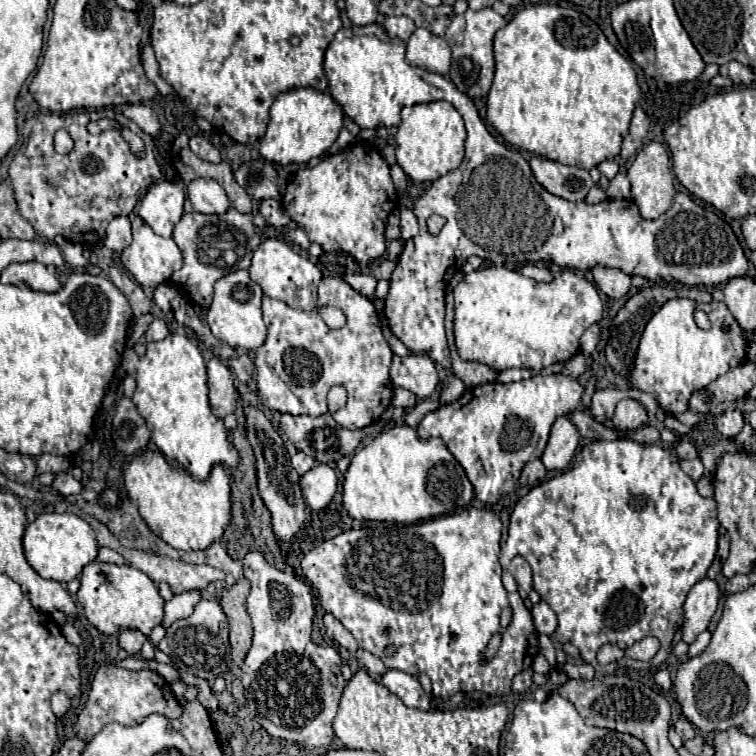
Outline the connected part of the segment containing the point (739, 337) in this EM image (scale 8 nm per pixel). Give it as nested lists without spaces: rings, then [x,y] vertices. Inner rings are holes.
[[[675,298],[663,304],[661,310],[647,322],[635,354],[629,382],[633,388],[651,394],[665,410],[665,414],[679,416],[687,410],[693,392],[707,388],[707,384],[711,384],[717,376],[727,374],[731,368],[743,362],[745,348],[747,340],[743,336],[743,330],[723,302],[699,304],[689,298]],[[697,308],[709,316],[709,332],[701,330],[695,324],[693,312]],[[725,324],[729,326],[729,330],[723,328]]]

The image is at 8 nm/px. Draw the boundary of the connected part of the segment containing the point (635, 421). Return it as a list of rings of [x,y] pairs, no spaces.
[[[623,398],[617,404],[617,414],[613,414],[613,426],[619,432],[633,432],[647,422],[647,410],[633,398]]]

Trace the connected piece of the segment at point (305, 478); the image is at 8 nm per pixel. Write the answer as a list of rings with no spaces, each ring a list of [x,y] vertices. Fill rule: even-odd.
[[[317,464],[311,468],[311,472],[301,476],[301,490],[311,510],[323,510],[337,490],[337,476],[333,468],[327,464]]]

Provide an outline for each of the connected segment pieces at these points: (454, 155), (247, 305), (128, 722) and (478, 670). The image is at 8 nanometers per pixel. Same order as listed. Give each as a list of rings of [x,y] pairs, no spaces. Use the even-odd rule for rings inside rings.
[[[445,100],[403,108],[401,126],[395,134],[397,164],[411,180],[433,182],[461,164],[465,154],[465,132],[461,114]]]
[[[237,270],[217,280],[215,296],[207,312],[207,324],[211,332],[235,350],[245,350],[245,352],[257,350],[267,338],[267,326],[261,316],[261,298],[263,298],[263,292],[259,284],[255,284],[249,278],[247,270]]]
[[[107,664],[97,670],[91,682],[85,708],[81,710],[81,714],[77,716],[73,724],[75,738],[83,742],[91,742],[93,736],[109,722],[119,722],[123,726],[135,726],[137,722],[143,722],[149,714],[163,714],[167,718],[179,718],[183,714],[183,708],[177,702],[175,694],[171,692],[169,682],[151,670],[133,672],[133,670],[119,668],[115,664]]]
[[[471,508],[471,510],[456,512],[453,516],[439,516],[439,518],[425,520],[425,522],[411,524],[411,526],[405,526],[405,524],[383,524],[383,526],[379,526],[375,530],[369,530],[369,528],[353,528],[353,530],[347,530],[347,532],[343,532],[343,534],[327,540],[327,542],[319,544],[309,554],[305,554],[303,560],[301,560],[301,568],[303,568],[303,574],[307,576],[307,580],[311,582],[311,586],[317,590],[319,602],[321,602],[323,610],[325,612],[331,612],[335,618],[339,618],[341,624],[353,634],[353,638],[357,640],[359,648],[363,648],[363,650],[379,656],[387,668],[401,670],[401,672],[411,674],[411,676],[419,676],[419,672],[425,672],[431,678],[431,682],[433,682],[435,696],[443,696],[443,698],[449,698],[449,696],[453,696],[457,692],[473,692],[473,690],[479,690],[479,692],[485,692],[485,694],[501,694],[501,696],[505,696],[505,694],[511,694],[511,680],[513,680],[513,676],[531,666],[533,658],[539,652],[539,644],[537,644],[537,632],[535,632],[535,626],[533,626],[533,620],[531,620],[531,612],[523,604],[513,604],[513,622],[507,628],[501,628],[501,624],[499,624],[501,610],[509,607],[509,604],[511,604],[511,600],[507,600],[507,596],[509,594],[515,594],[507,592],[503,588],[503,584],[501,584],[499,540],[501,540],[501,520],[493,512],[489,512],[489,510]],[[497,632],[501,632],[501,636],[503,636],[501,646],[499,646],[499,652],[495,654],[495,658],[491,662],[483,664],[481,662],[481,652],[489,644],[491,636],[497,634]],[[385,642],[391,642],[391,646],[395,648],[393,656],[387,656],[385,654],[385,648],[389,646]]]

